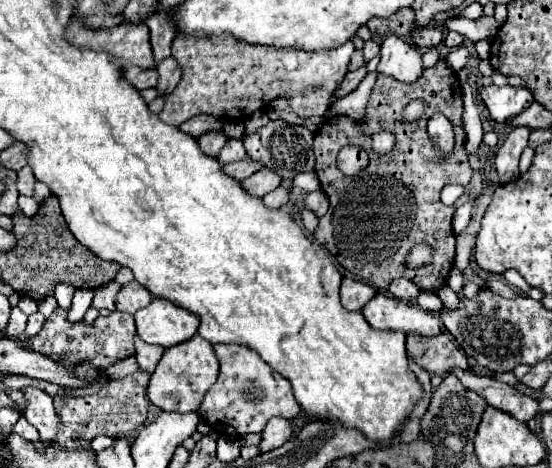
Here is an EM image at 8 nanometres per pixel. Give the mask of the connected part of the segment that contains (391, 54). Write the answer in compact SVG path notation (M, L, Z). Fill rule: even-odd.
M389 35L381 43L381 61L377 67L379 73L391 75L403 83L413 83L423 73L423 61L417 47Z

